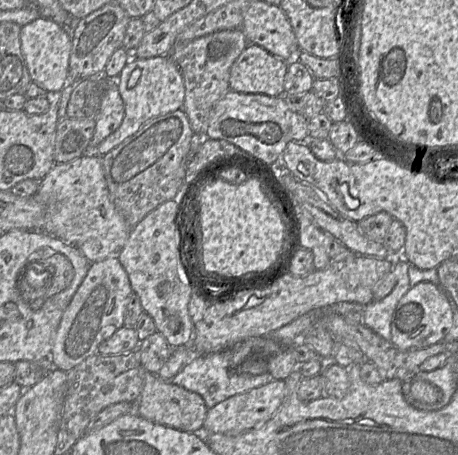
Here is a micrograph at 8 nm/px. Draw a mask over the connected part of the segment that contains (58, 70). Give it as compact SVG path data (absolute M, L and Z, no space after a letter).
M40 17L21 27L20 43L31 81L55 98L69 81L69 59L72 47L69 30L51 19Z

